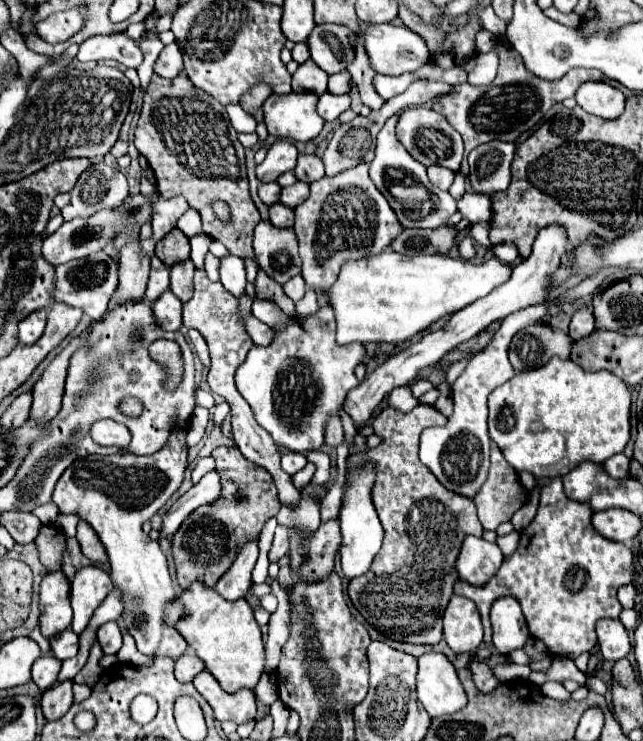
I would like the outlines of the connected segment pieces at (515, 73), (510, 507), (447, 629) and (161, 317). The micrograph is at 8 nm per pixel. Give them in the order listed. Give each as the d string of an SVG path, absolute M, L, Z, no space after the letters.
M511 45L499 47L499 71L493 83L489 85L457 85L451 95L441 97L433 109L441 115L461 133L464 142L464 154L461 163L461 171L469 173L467 155L471 149L475 149L481 143L489 143L495 139L501 141L515 141L521 133L533 129L543 115L555 105L561 103L567 97L575 97L575 91L585 81L603 81L605 77L597 69L583 69L575 67L569 73L565 73L557 81L545 81L537 75L533 75L525 65L521 55Z
M491 443L491 467L487 481L473 497L477 515L483 529L495 531L501 523L509 521L511 515L527 503L527 491L519 483L517 471L509 467L501 449Z
M453 595L443 617L443 637L455 653L471 653L483 641L483 625L471 599Z
M165 291L153 305L153 315L157 325L161 325L165 331L179 331L183 325L181 319L181 301L171 293Z

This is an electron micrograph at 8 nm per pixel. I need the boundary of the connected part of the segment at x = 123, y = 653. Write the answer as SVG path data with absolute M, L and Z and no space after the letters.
M121 627L121 629L123 629L123 647L121 647L119 653L117 653L119 661L121 661L121 663L129 663L129 665L149 665L151 659L145 657L143 653L139 653L137 647L135 647L133 637L125 631L125 627Z

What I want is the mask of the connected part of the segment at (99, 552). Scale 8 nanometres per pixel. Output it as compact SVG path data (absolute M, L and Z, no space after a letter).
M83 519L77 523L77 541L81 545L81 551L87 559L91 559L93 563L105 563L107 561L107 553L105 547L101 545L95 529L91 525L87 525Z

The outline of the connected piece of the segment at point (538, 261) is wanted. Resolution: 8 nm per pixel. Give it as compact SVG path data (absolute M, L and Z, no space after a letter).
M547 225L539 231L535 243L533 243L533 251L527 259L523 259L523 263L519 263L513 269L513 277L501 285L501 289L493 289L493 293L489 293L489 297L477 299L473 305L467 305L465 309L457 311L447 323L445 327L441 327L439 331L427 333L421 337L421 341L413 343L411 347L387 357L373 373L369 373L365 377L365 381L359 383L359 387L355 387L353 391L347 393L345 399L345 413L351 415L353 423L357 427L363 427L365 421L373 415L373 411L379 407L379 403L395 389L395 387L403 387L403 385L411 385L417 377L417 373L423 367L433 367L443 355L447 355L451 349L455 349L457 345L473 339L475 335L481 333L481 329L485 329L487 325L491 325L493 321L501 321L505 319L509 313L515 313L519 309L525 309L529 305L539 305L547 301L547 279L553 273L553 269L557 269L561 255L567 251L569 239L567 239L567 231L563 225Z

